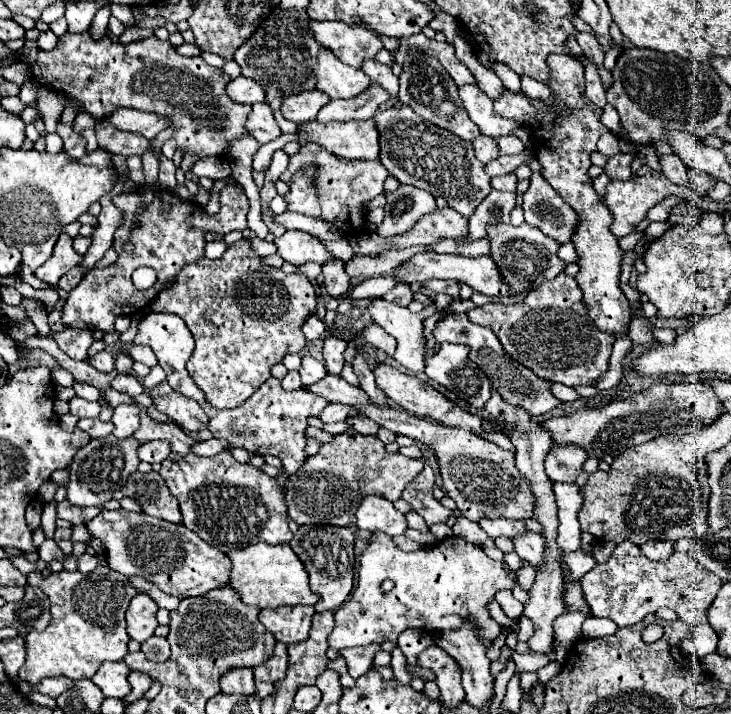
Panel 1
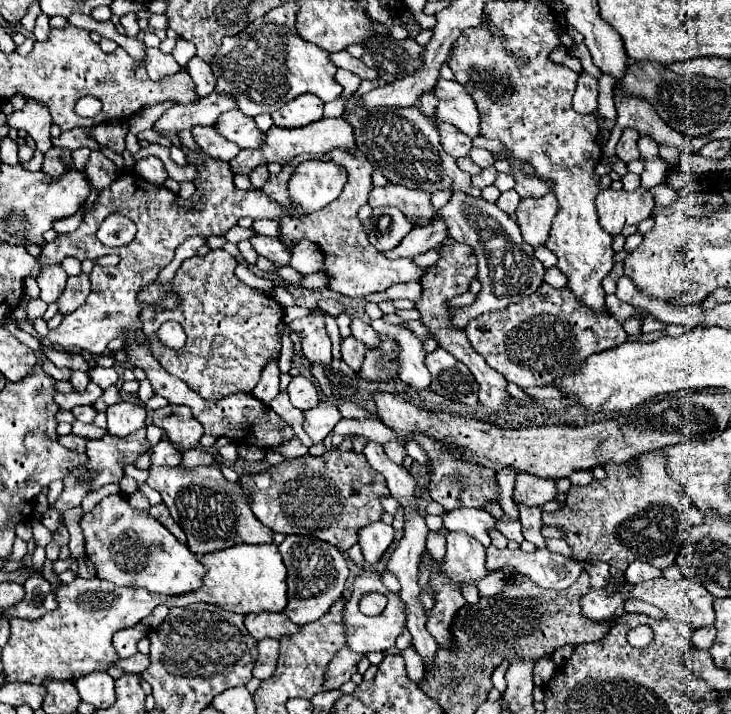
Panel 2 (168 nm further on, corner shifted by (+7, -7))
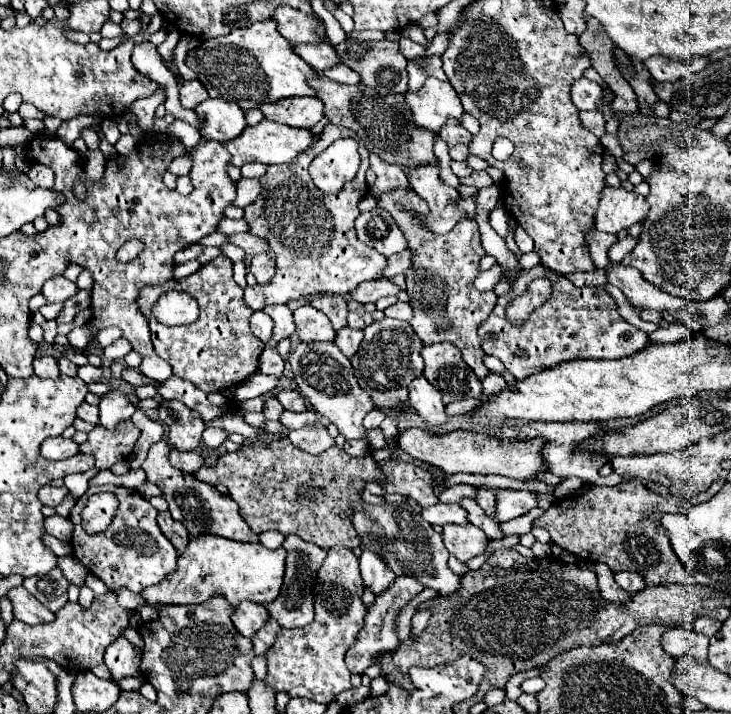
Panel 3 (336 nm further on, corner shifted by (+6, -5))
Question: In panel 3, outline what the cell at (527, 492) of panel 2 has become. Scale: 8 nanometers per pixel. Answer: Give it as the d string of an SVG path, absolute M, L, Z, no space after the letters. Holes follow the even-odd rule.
M498 491L496 493L496 521L508 521L508 519L516 519L524 513L528 513L530 509L534 509L538 505L538 497L530 491Z

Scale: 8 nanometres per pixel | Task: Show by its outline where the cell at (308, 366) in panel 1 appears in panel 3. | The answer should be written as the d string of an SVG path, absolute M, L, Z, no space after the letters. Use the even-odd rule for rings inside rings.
M294 389L280 391L276 399L284 405L284 409L286 409L286 411L296 411L296 413L306 411L306 399L304 399L298 391L294 391Z

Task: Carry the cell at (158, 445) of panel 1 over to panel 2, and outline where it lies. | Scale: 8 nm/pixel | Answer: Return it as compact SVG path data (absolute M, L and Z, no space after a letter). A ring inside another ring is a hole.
M159 441L159 443L153 447L151 463L153 463L153 465L177 467L177 465L181 465L181 451L179 451L177 447L173 447L173 443L169 443L169 441Z

